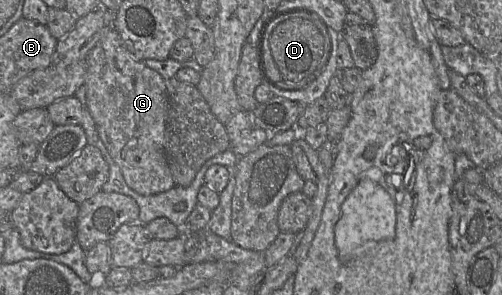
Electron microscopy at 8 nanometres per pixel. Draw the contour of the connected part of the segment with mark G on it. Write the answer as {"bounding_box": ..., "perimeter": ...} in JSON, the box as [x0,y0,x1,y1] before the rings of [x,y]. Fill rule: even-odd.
{"bounding_box":[86,27,175,195],"perimeter":[[[113,27],[104,33],[89,51],[86,106],[95,123],[98,136],[119,167],[129,188],[142,195],[156,195],[175,186],[164,152],[168,118],[166,80],[133,58]]]}

